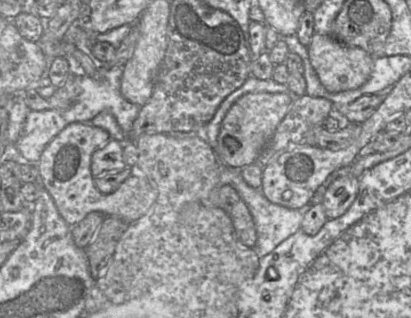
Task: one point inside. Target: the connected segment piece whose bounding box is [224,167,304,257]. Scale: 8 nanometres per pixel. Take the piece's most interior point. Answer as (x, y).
(274, 224)

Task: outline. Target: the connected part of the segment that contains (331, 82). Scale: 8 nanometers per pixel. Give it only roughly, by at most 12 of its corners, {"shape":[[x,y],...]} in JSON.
{"shape":[[314,34],[310,63],[330,93],[357,89],[374,58]]}

